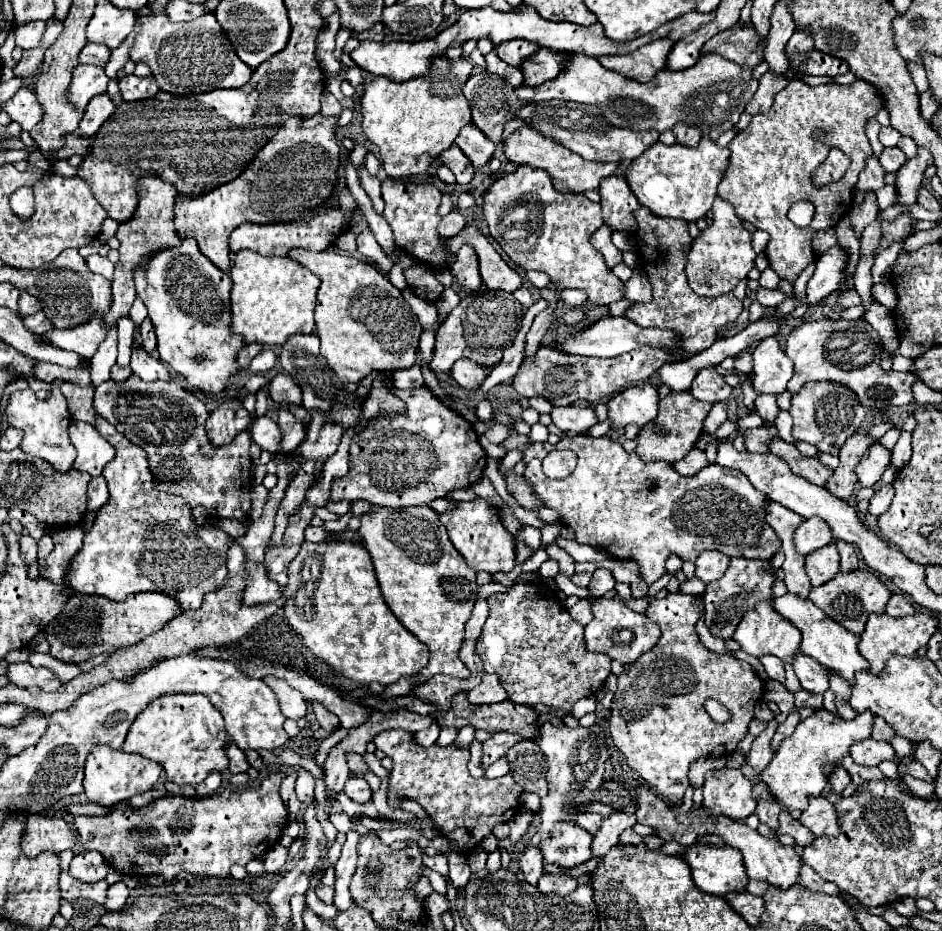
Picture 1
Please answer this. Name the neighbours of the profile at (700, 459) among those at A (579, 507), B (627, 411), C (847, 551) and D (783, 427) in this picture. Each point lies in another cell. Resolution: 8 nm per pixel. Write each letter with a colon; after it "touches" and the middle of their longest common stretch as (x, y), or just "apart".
A: touches (688, 475)
B: apart
C: apart
D: apart

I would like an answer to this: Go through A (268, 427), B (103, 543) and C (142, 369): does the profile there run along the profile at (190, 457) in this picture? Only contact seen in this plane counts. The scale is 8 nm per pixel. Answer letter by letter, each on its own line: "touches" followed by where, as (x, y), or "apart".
A: touches (249, 434)
B: touches (132, 443)
C: touches (152, 380)

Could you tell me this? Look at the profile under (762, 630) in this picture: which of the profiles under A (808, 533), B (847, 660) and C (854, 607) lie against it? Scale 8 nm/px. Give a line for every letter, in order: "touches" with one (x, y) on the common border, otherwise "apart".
A: apart
B: touches (789, 622)
C: apart

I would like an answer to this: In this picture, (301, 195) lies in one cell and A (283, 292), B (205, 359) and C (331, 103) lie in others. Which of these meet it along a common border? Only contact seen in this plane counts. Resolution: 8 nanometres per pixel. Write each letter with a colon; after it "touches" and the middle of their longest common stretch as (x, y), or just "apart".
A: touches (230, 264)
B: touches (204, 254)
C: touches (328, 115)

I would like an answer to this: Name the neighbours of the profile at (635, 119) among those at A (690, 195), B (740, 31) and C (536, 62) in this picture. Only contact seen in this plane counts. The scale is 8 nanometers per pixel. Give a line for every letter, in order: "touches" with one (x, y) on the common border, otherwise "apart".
A: touches (708, 137)
B: touches (727, 59)
C: touches (549, 79)

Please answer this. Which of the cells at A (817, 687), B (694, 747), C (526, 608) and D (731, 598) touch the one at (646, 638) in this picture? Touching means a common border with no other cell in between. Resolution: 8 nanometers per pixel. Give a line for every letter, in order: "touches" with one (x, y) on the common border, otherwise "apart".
A: apart
B: touches (654, 644)
C: touches (591, 651)
D: apart

